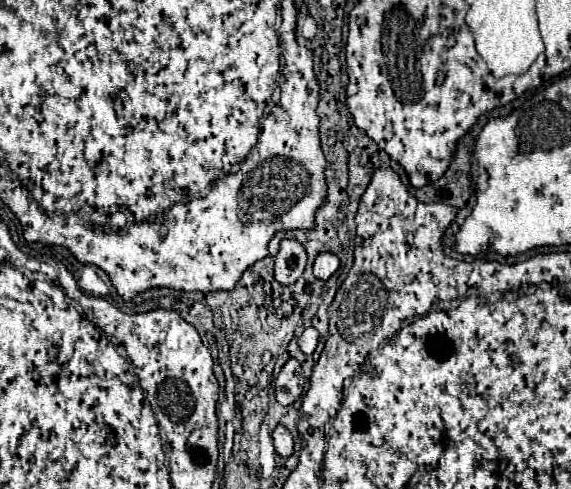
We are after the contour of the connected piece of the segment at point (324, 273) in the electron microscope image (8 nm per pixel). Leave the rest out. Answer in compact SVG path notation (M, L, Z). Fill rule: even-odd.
M323 252L315 258L315 264L313 264L313 274L315 278L319 280L327 280L335 270L339 268L339 258L333 254L333 252Z

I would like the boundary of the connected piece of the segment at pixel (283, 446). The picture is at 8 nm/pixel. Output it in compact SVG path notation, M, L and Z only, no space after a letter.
M283 424L275 426L275 430L271 432L271 436L273 436L275 452L277 452L279 456L287 458L287 456L293 454L293 438L291 438L291 432L289 432Z

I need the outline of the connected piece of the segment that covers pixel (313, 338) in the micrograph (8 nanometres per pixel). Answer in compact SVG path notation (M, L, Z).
M307 326L299 338L299 346L305 354L313 354L315 348L317 348L317 342L319 342L319 332L313 328L313 326Z

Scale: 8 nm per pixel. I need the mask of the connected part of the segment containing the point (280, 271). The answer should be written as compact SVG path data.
M283 240L279 254L275 256L275 280L279 284L293 284L305 270L307 254L297 240Z

